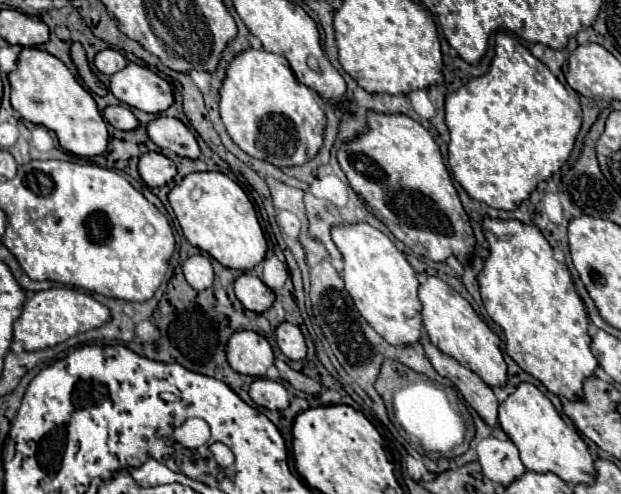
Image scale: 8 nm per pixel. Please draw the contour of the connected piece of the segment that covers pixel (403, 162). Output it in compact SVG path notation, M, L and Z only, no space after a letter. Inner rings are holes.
M370 111L368 131L338 149L338 163L370 211L416 255L430 261L456 257L466 263L470 259L476 245L470 219L452 185L440 147L418 121L406 115Z

